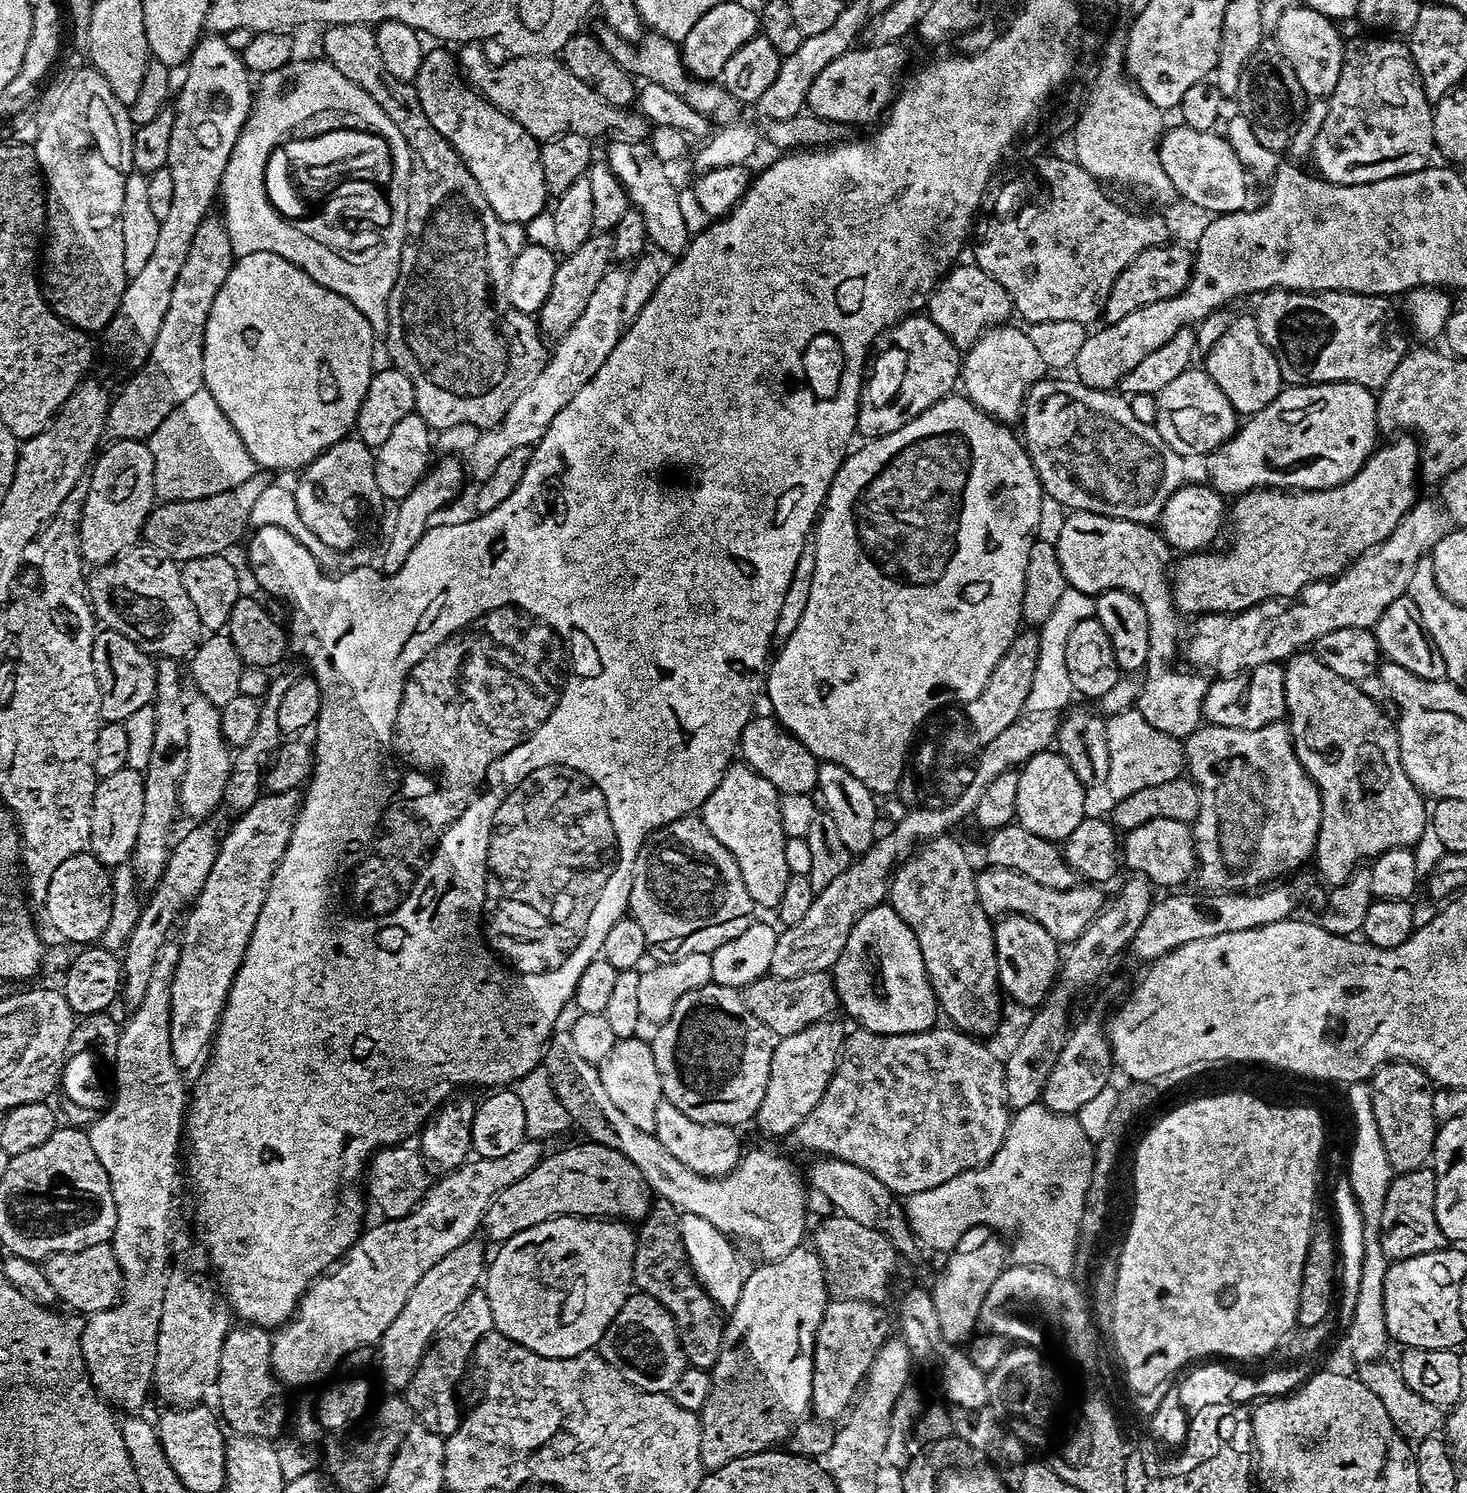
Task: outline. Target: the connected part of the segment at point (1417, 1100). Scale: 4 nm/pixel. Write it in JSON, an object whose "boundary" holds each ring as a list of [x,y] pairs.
{"boundary":[[[1389,1062],[1377,1068],[1370,1077],[1372,1109],[1378,1122],[1378,1132],[1382,1134],[1382,1146],[1386,1146],[1386,1154],[1390,1158],[1393,1169],[1397,1173],[1413,1172],[1425,1167],[1432,1159],[1438,1121],[1434,1114],[1434,1094],[1436,1088],[1427,1074],[1417,1064]]]}

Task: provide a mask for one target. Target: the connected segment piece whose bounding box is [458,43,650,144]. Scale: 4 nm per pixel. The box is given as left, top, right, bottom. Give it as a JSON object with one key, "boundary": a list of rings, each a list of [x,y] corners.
{"boundary":[[[465,43],[458,52],[458,67],[469,85],[486,97],[510,118],[514,118],[538,142],[552,140],[569,132],[589,138],[612,133],[615,139],[629,140],[635,144],[647,141],[650,123],[635,107],[610,106],[606,98],[598,98],[586,82],[574,78],[564,65],[563,59],[555,55],[524,57],[513,56],[505,64],[491,64],[479,43]]]}

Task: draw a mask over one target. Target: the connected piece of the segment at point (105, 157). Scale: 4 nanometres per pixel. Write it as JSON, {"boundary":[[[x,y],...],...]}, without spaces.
{"boundary":[[[85,66],[75,69],[71,74],[73,76],[69,78],[68,85],[61,90],[60,97],[57,98],[56,105],[52,108],[52,113],[45,118],[44,125],[41,126],[40,133],[37,134],[36,141],[34,141],[36,160],[40,164],[42,179],[46,185],[48,269],[42,272],[42,280],[47,288],[46,299],[60,317],[66,323],[81,328],[83,332],[96,334],[107,328],[110,321],[112,321],[112,315],[118,310],[118,306],[122,302],[124,288],[128,285],[130,279],[122,266],[122,218],[120,217],[120,211],[122,210],[122,194],[126,194],[126,178],[128,177],[126,170],[132,168],[132,133],[134,125],[132,119],[128,116],[128,108],[122,102],[118,102],[118,98],[114,98],[114,90],[110,90],[106,78],[102,78],[102,74],[98,74],[96,68]]]}

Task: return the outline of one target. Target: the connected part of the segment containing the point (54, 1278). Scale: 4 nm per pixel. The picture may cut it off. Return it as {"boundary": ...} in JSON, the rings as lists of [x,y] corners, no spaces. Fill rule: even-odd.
{"boundary":[[[111,1243],[90,1246],[86,1250],[70,1250],[55,1252],[42,1264],[50,1286],[62,1305],[69,1304],[76,1314],[91,1314],[112,1307],[120,1299],[124,1279],[118,1266],[118,1258],[114,1258]]]}

